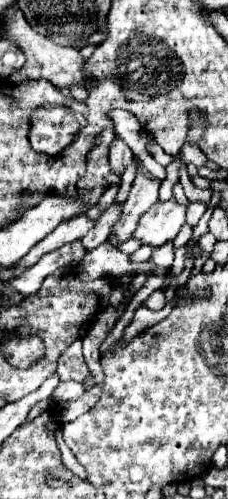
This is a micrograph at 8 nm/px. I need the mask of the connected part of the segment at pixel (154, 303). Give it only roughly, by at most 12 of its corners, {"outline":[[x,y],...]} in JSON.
{"outline":[[163,290],[153,292],[145,306],[149,310],[165,308]]}

